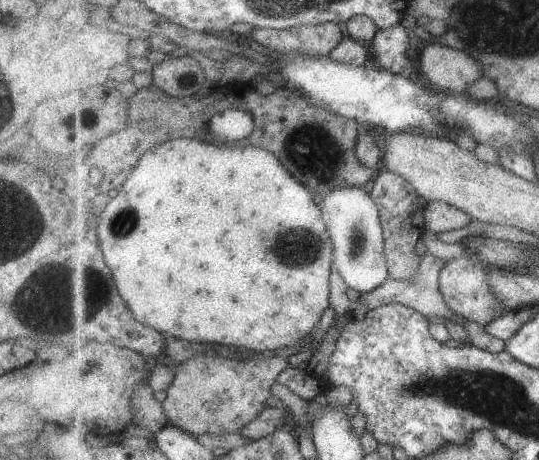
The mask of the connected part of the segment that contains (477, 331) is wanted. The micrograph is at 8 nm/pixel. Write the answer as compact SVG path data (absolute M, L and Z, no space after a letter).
M456 313L456 316L436 315L430 317L430 319L432 319L433 322L444 324L450 323L450 321L461 323L470 336L470 344L481 347L486 351L499 354L507 350L508 342L506 339L496 337L493 333L489 333L488 329L486 329L486 324L468 320L468 318L460 316L458 313Z

